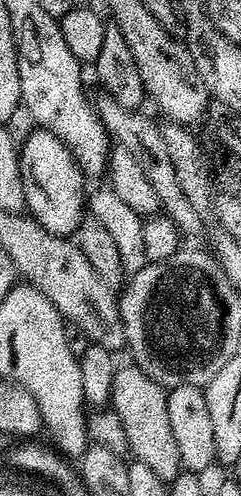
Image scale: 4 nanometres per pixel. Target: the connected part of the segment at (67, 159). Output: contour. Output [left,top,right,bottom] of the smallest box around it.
[19,129,87,236]

